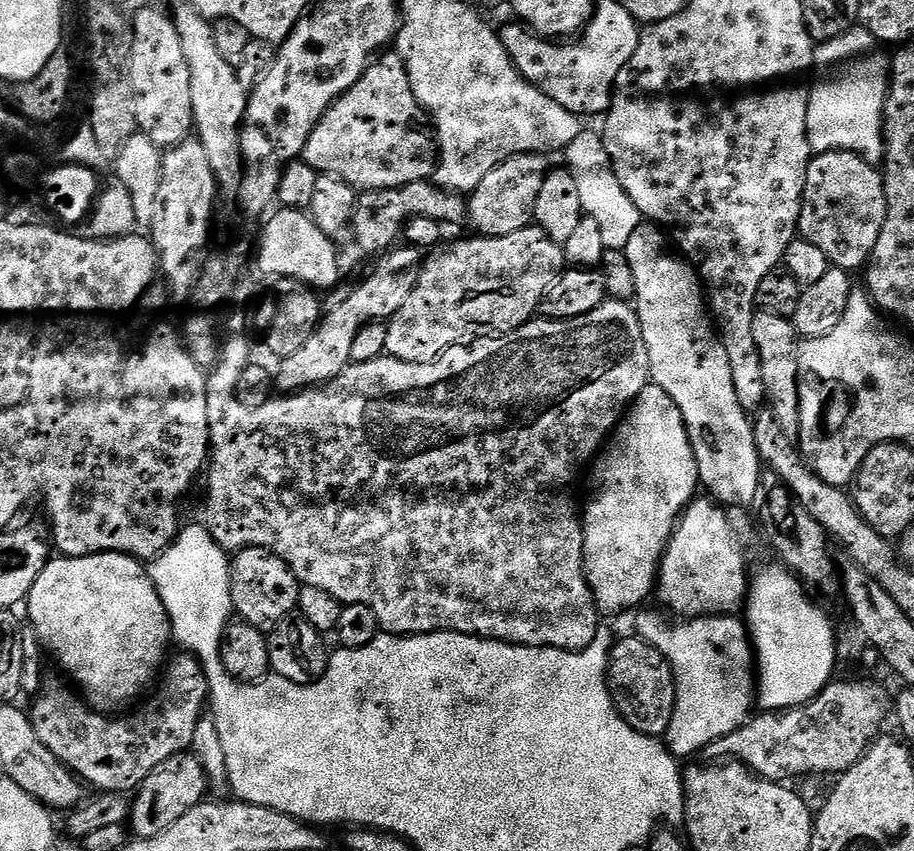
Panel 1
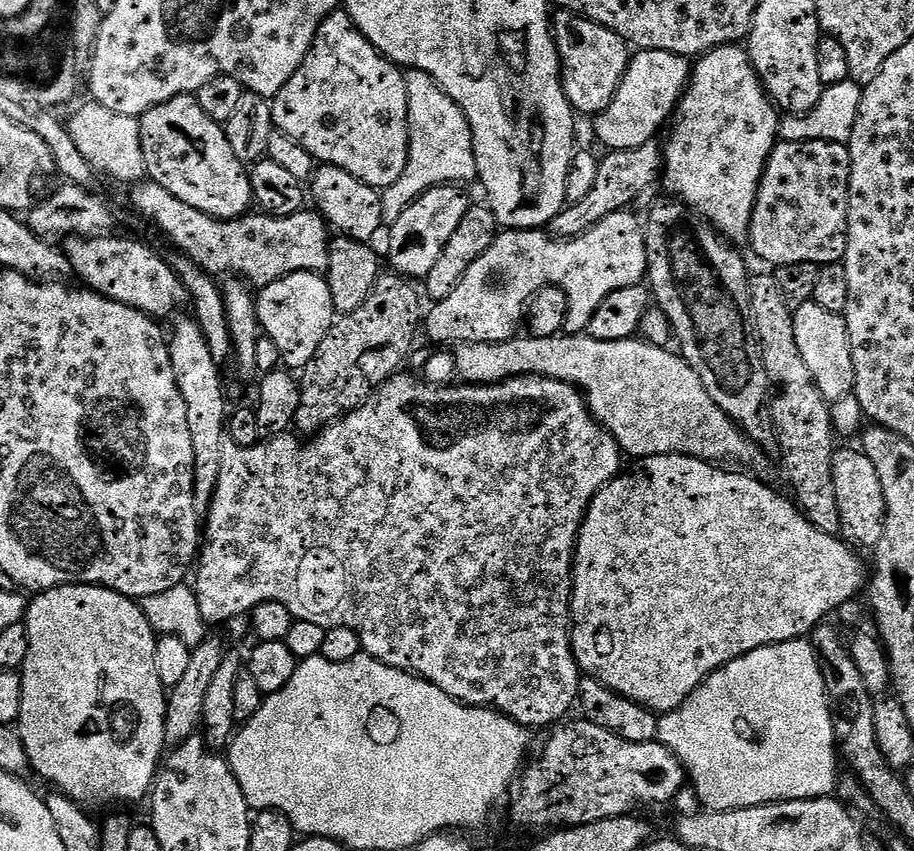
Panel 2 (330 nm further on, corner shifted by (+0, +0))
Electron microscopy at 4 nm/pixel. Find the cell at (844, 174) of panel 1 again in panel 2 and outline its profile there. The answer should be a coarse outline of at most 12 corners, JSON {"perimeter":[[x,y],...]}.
{"perimeter":[[777,143],[747,243],[776,268],[841,263],[847,144]]}

